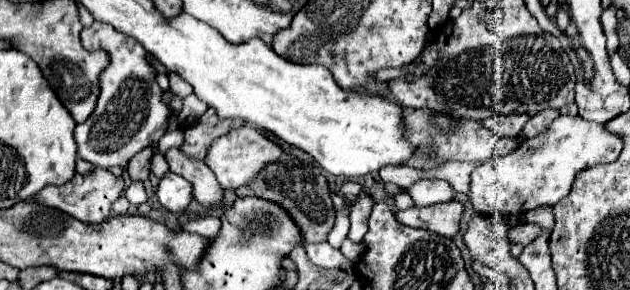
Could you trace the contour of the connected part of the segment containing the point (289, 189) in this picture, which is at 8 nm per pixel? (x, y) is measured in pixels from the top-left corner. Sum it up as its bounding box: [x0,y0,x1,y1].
[234,145,334,243]

